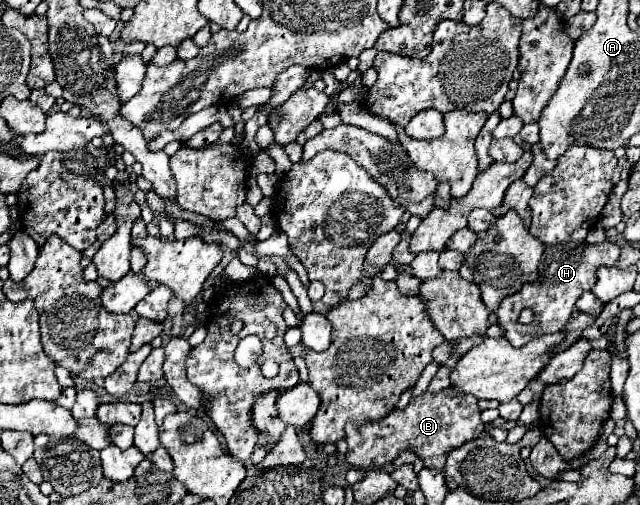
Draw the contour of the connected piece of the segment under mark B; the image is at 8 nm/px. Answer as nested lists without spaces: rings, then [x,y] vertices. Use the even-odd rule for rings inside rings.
[[[452,387],[442,389],[436,395],[426,391],[410,399],[410,403],[404,409],[392,407],[390,413],[380,421],[362,419],[346,423],[346,461],[352,467],[380,469],[386,463],[392,463],[402,451],[414,451],[424,461],[424,467],[444,471],[446,455],[452,449],[458,449],[472,439],[478,439],[484,431],[484,421],[480,419],[482,409],[478,407],[478,399],[472,395],[454,393],[456,391]]]

